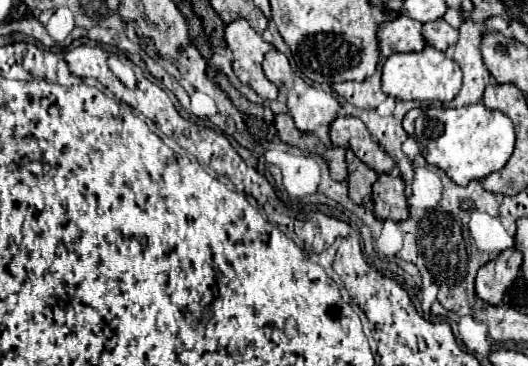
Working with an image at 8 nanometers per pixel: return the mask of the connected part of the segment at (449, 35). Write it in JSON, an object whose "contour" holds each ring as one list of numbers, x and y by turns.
{"contour":[[438,19,438,21,430,21,422,25,422,37,426,39,428,45,440,51,446,51,448,45,454,45,458,41,458,31,450,27,444,19]]}

